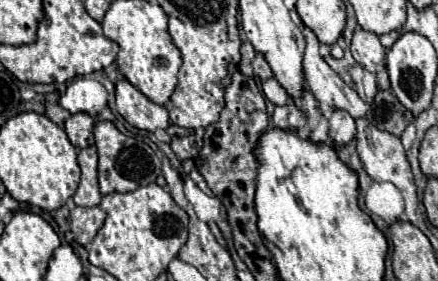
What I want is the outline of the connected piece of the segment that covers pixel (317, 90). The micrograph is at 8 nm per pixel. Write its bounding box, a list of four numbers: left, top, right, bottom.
[303,28,369,120]

